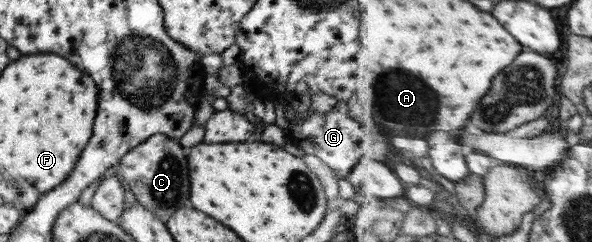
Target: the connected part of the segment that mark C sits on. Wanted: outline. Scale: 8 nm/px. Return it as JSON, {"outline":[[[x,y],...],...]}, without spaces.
{"outline":[[[152,135],[129,152],[125,152],[115,168],[121,174],[123,182],[129,186],[129,192],[133,194],[135,201],[147,212],[152,212],[163,224],[171,218],[175,210],[187,204],[189,180],[183,154],[185,149],[177,140],[164,135]]]}

